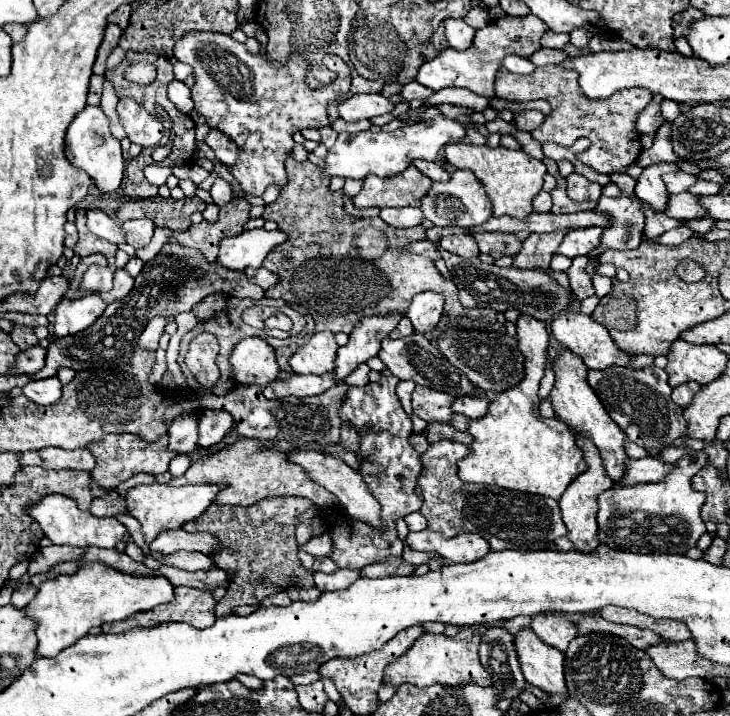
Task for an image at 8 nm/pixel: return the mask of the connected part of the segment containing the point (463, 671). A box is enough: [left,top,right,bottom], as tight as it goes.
[384,627,492,687]

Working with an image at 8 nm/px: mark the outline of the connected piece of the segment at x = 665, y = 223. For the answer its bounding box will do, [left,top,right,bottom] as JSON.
[644,205,684,239]

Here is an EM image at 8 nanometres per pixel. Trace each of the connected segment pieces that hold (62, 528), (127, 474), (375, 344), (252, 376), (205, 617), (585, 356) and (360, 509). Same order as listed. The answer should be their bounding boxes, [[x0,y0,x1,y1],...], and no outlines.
[[28,495,126,547],[88,435,176,491],[334,313,402,381],[230,337,280,387],[102,587,216,633],[552,311,634,369],[288,449,380,527]]

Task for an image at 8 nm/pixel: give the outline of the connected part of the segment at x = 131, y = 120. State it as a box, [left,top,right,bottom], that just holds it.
[118,99,164,147]

